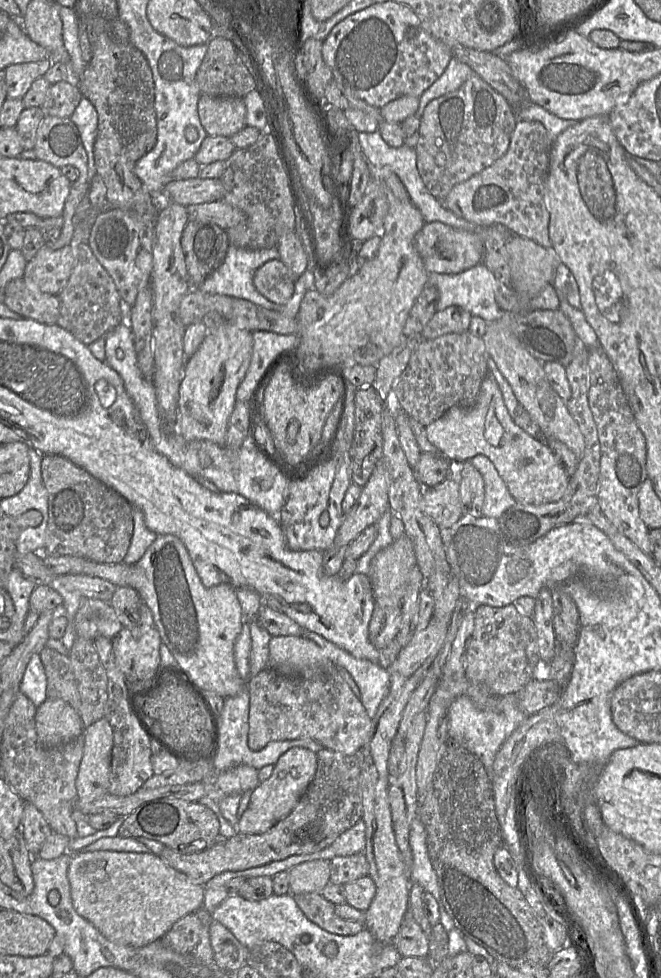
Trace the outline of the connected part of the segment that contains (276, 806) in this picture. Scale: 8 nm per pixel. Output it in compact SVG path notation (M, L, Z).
M292 747L282 754L273 773L253 790L248 808L238 822L239 832L263 834L288 816L313 780L317 769L317 754L307 748Z

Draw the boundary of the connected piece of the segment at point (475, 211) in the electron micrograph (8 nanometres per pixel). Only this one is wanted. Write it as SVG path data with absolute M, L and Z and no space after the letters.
M518 120L505 155L470 179L456 184L442 201L443 206L478 227L502 224L515 234L551 248L550 215L544 194L552 142L540 122Z

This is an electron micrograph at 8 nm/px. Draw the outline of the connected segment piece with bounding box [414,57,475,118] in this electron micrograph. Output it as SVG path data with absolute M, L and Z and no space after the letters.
M452 57L444 73L421 95L414 116L420 118L430 101L459 89L473 73L468 65Z

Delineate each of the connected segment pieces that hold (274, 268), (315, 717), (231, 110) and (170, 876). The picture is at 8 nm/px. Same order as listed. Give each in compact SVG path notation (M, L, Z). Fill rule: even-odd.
M272 259L256 270L253 283L267 300L285 304L293 295L295 278L280 259Z
M333 664L312 673L287 676L266 667L248 678L250 693L248 745L261 750L271 741L311 738L324 748L351 755L367 743L373 719Z
M201 94L197 108L200 122L210 136L232 137L246 126L243 98Z
M80 851L71 855L68 880L75 911L111 942L141 948L159 940L173 924L203 908L204 887L152 852Z

